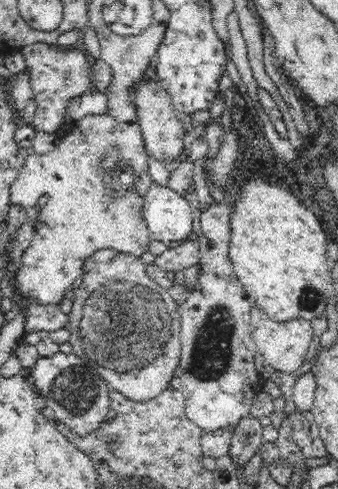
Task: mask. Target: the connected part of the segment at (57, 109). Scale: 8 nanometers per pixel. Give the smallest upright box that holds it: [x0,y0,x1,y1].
[19,43,97,134]

